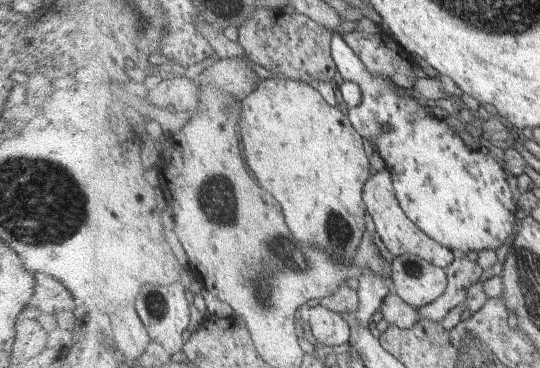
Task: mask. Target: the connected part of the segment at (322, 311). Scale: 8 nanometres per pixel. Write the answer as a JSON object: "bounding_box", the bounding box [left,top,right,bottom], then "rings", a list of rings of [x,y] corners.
{"bounding_box":[309,306,350,344],"rings":[[[320,306],[309,308],[310,334],[318,343],[343,344],[348,341],[350,326],[337,312]]]}

